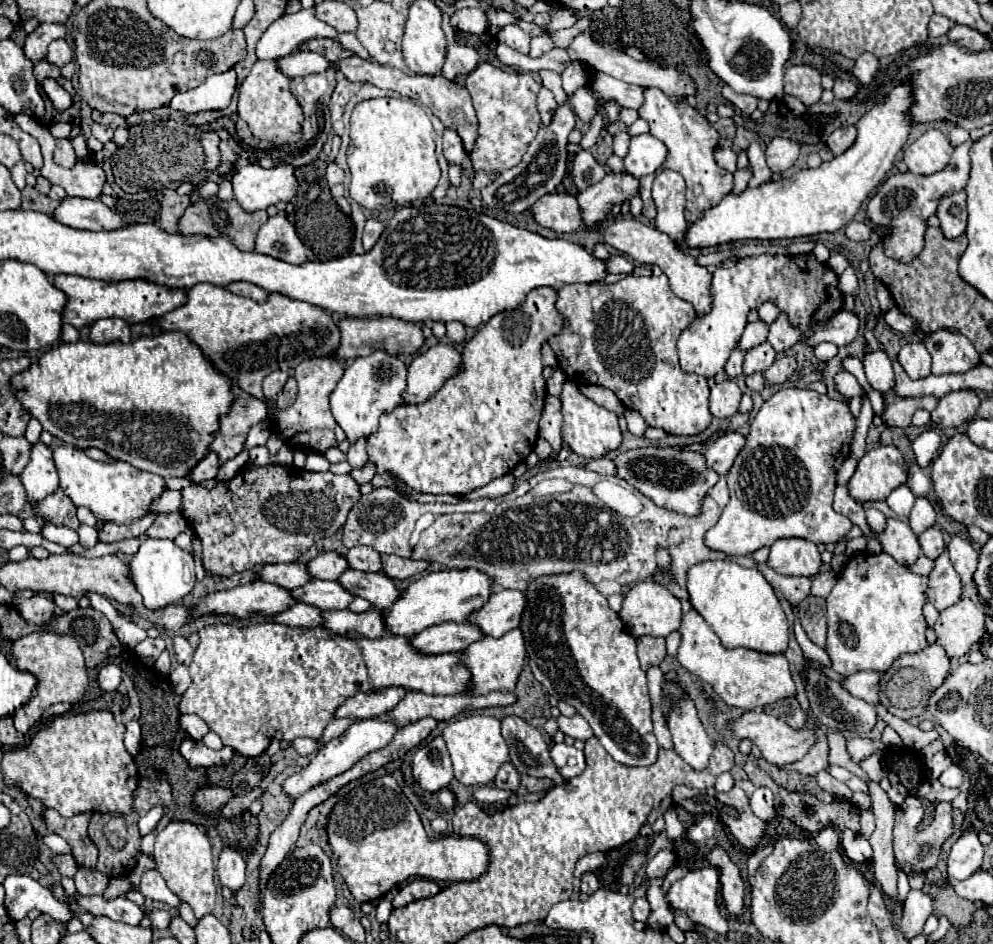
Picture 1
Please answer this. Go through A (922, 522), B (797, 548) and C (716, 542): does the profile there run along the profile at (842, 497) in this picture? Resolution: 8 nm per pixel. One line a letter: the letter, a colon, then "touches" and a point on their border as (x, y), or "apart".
A: apart
B: apart
C: touches (838, 511)

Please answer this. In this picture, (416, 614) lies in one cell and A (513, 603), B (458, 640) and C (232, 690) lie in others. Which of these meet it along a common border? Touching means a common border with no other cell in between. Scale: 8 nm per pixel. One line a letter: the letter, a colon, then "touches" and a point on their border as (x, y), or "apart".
A: touches (482, 605)
B: touches (438, 623)
C: touches (399, 634)

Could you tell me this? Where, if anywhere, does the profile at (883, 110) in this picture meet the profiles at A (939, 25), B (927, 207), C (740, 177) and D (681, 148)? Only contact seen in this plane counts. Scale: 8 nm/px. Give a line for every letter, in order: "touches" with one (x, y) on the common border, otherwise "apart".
A: apart
B: touches (880, 184)
C: touches (739, 192)
D: touches (710, 207)

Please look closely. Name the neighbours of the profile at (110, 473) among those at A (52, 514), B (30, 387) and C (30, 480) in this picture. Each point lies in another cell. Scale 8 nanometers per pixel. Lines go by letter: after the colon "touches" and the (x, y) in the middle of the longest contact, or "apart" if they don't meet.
A: touches (68, 496)
B: touches (140, 469)
C: touches (55, 466)

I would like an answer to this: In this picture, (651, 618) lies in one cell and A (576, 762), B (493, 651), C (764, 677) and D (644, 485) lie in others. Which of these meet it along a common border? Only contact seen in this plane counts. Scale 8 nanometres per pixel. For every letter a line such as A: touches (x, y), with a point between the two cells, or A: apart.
A: apart
B: apart
C: touches (680, 621)
D: apart

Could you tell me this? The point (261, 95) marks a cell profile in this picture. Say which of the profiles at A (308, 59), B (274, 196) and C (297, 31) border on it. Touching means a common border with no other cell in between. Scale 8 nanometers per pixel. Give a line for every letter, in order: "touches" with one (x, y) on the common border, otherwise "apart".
A: touches (283, 71)
B: apart
C: touches (267, 59)

